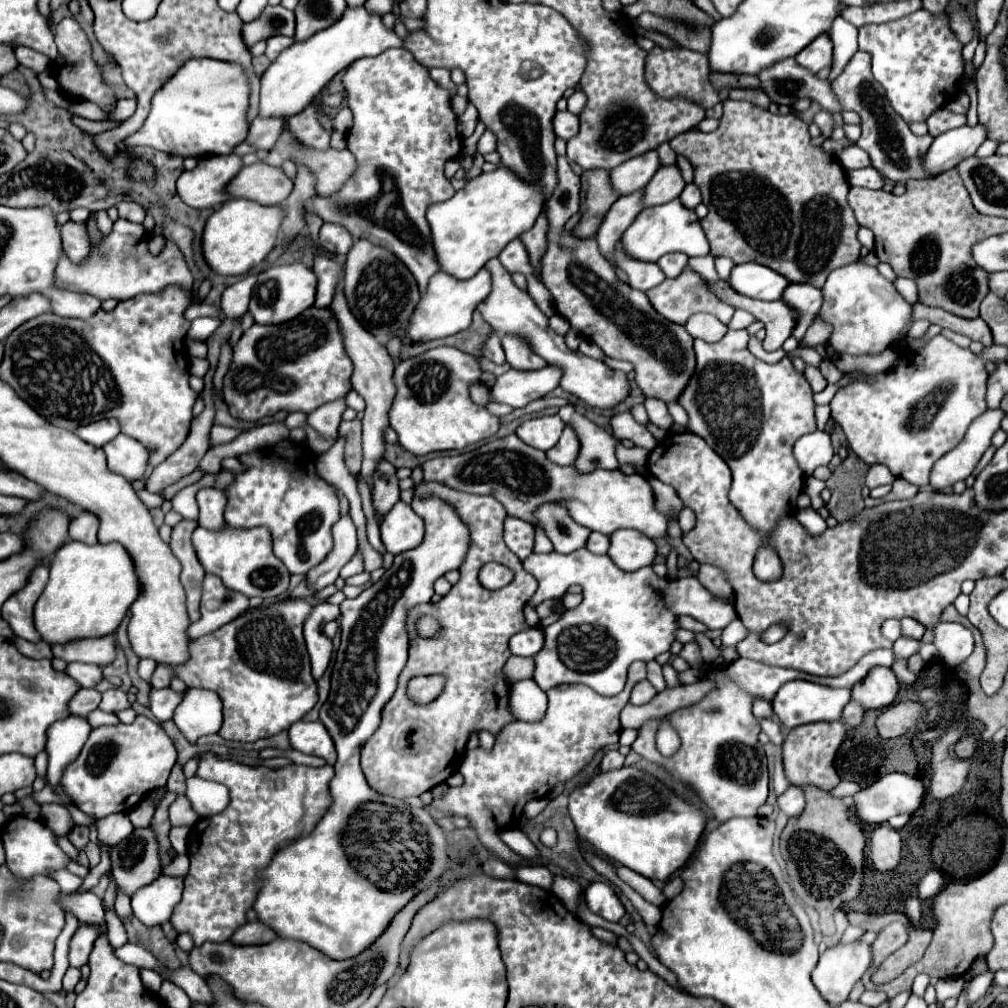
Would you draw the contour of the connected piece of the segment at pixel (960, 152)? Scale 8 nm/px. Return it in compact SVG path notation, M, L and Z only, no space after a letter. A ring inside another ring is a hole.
M963 125L951 131L945 131L937 135L923 157L923 167L927 167L927 173L937 177L943 171L949 171L957 167L963 159L971 157L977 147L987 139L987 133L983 125Z

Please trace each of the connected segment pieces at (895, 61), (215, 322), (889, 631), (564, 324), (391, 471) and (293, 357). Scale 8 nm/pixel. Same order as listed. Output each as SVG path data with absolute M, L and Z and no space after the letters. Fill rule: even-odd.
M919 9L911 15L905 15L901 19L895 19L891 23L871 23L863 25L859 29L859 49L867 51L871 55L873 63L873 77L885 87L887 99L891 107L905 119L905 121L925 121L935 109L947 105L957 97L959 81L963 77L965 61L963 61L963 45L959 39L955 39L955 33L949 27L949 17L943 15L931 15L925 9Z
M199 317L195 321L191 321L191 327L189 327L189 337L191 339L199 339L199 341L205 341L217 327L221 325L219 319L215 317Z
M887 621L887 623L883 623L881 633L883 633L883 637L887 637L887 639L891 639L891 641L897 641L897 639L901 637L899 621Z
M555 314L551 319L549 319L549 325L553 327L553 331L558 335L564 336L570 329L570 323L560 314Z
M381 459L373 473L373 507L377 515L385 515L399 501L399 487L395 477L395 467Z
M309 307L299 317L287 323L267 325L267 327L253 325L243 333L243 337L233 349L231 367L223 379L223 399L233 417L249 423L275 415L277 411L287 411L287 413L303 411L309 415L311 411L315 411L325 403L347 397L347 393L351 391L351 383L349 383L351 373L353 373L353 363L345 355L343 339L335 317L329 313L329 309Z

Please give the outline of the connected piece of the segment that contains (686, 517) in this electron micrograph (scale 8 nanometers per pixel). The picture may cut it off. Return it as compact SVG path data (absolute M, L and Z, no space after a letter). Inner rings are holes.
M683 507L681 509L681 513L679 513L679 527L681 527L681 531L683 533L689 533L693 527L695 527L695 513L693 513L693 509L689 509L689 507Z

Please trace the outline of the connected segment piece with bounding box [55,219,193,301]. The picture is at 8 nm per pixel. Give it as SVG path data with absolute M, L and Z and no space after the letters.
M117 219L109 235L101 235L97 245L91 243L89 255L85 257L83 263L75 265L65 253L61 253L59 263L55 267L55 287L75 293L89 293L99 297L101 301L107 299L127 301L143 293L159 295L169 285L177 285L183 287L185 291L193 291L191 271L187 269L187 263L179 247L171 239L165 239L161 253L153 255L147 247L149 235L143 235L143 231L145 227L139 223Z

